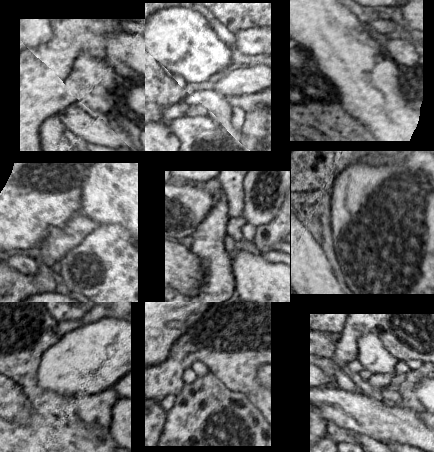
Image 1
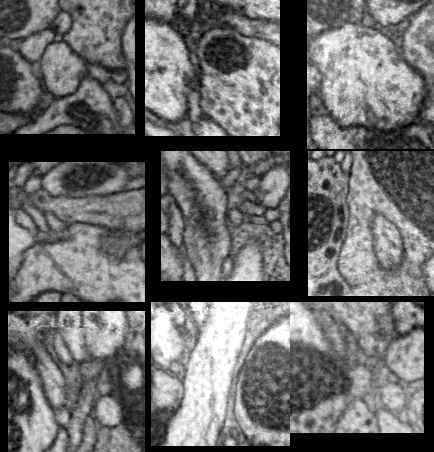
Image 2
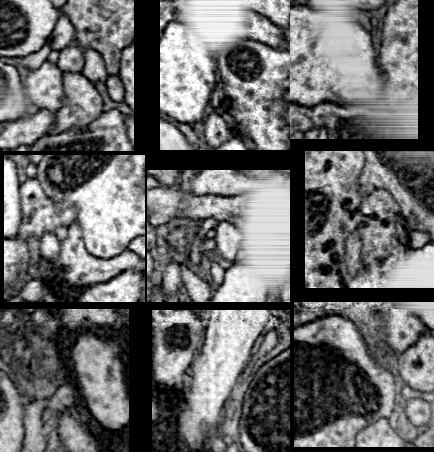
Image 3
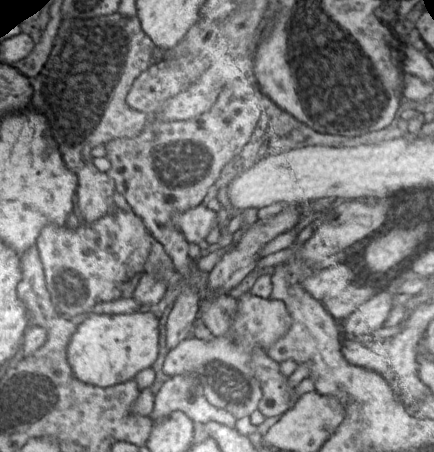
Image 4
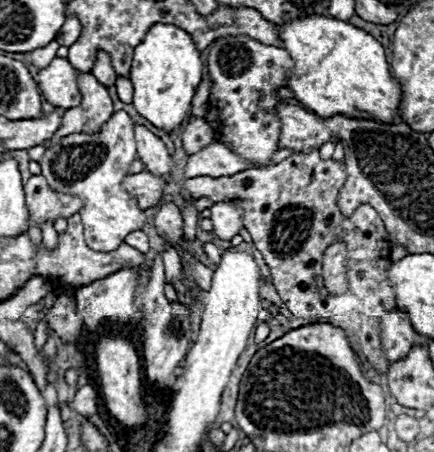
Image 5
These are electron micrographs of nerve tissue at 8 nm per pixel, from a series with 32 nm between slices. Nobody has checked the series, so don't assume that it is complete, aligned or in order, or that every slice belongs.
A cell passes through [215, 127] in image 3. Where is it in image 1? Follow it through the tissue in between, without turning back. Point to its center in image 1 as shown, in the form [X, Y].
[255, 40]

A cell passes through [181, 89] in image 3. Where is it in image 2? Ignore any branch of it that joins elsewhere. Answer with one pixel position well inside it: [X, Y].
[158, 64]

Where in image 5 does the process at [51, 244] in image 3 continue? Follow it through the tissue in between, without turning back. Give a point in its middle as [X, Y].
[50, 238]

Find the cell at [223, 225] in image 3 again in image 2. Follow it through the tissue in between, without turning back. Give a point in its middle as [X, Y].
[273, 188]

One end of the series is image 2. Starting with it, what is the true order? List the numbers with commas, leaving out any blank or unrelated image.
2, 1, 4, 5, 3

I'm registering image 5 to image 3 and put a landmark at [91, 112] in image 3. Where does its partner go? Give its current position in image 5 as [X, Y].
[100, 112]

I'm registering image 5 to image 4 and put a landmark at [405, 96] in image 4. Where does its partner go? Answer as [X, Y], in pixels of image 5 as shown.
[249, 443]

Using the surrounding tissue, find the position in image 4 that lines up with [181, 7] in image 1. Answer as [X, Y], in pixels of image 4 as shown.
[79, 327]

